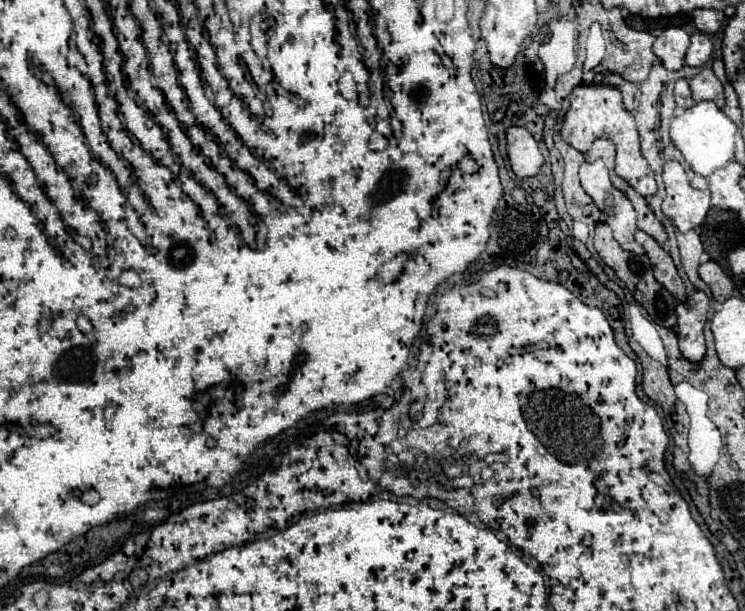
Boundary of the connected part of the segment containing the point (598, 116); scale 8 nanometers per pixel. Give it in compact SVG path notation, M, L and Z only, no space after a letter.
M603 83L601 85L577 85L569 95L569 101L571 101L571 107L565 113L561 137L569 145L579 149L581 153L585 153L597 137L613 139L613 143L617 147L615 173L619 177L623 177L639 195L643 195L643 197L653 195L657 191L655 175L653 175L649 163L645 161L645 157L641 155L637 125L635 125L633 115L623 107L621 91L615 85L603 85Z

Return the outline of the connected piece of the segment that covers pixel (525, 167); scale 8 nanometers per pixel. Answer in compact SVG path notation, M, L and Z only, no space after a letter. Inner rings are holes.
M511 127L507 131L507 155L517 177L533 177L543 165L543 155L537 141L523 127Z

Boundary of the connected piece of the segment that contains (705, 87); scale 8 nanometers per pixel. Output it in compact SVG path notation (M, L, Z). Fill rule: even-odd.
M705 67L699 75L695 75L693 79L689 79L689 85L691 85L691 91L693 91L693 99L695 99L695 101L711 99L711 101L715 101L719 107L725 105L723 85L721 85L721 81L715 77L713 69Z

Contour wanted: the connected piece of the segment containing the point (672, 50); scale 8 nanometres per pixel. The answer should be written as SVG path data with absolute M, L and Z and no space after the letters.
M669 27L657 37L653 53L669 71L679 71L685 65L685 51L689 47L689 35L681 27Z

